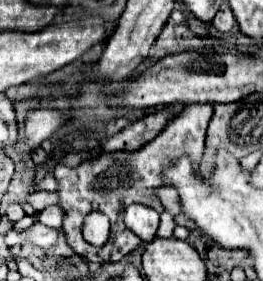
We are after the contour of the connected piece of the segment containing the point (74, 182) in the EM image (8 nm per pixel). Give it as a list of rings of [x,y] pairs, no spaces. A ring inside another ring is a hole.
[[[185,105],[183,113],[171,119],[171,123],[157,135],[153,141],[145,143],[141,149],[133,153],[117,151],[117,153],[101,153],[99,157],[85,159],[79,167],[65,167],[63,163],[55,165],[55,179],[57,179],[57,193],[59,193],[59,207],[65,211],[63,227],[61,231],[65,233],[67,245],[75,253],[101,253],[101,265],[103,263],[117,263],[131,251],[135,251],[141,245],[141,239],[133,235],[133,231],[127,229],[123,223],[123,207],[129,203],[143,203],[149,205],[155,211],[163,211],[163,205],[159,197],[153,193],[159,187],[167,185],[167,179],[161,175],[165,167],[169,167],[173,161],[177,161],[183,155],[189,155],[193,161],[193,169],[197,171],[205,147],[205,131],[209,125],[209,119],[213,115],[211,105]],[[91,211],[101,211],[107,213],[111,219],[111,239],[105,247],[93,247],[83,241],[81,235],[81,225],[87,213]]]

